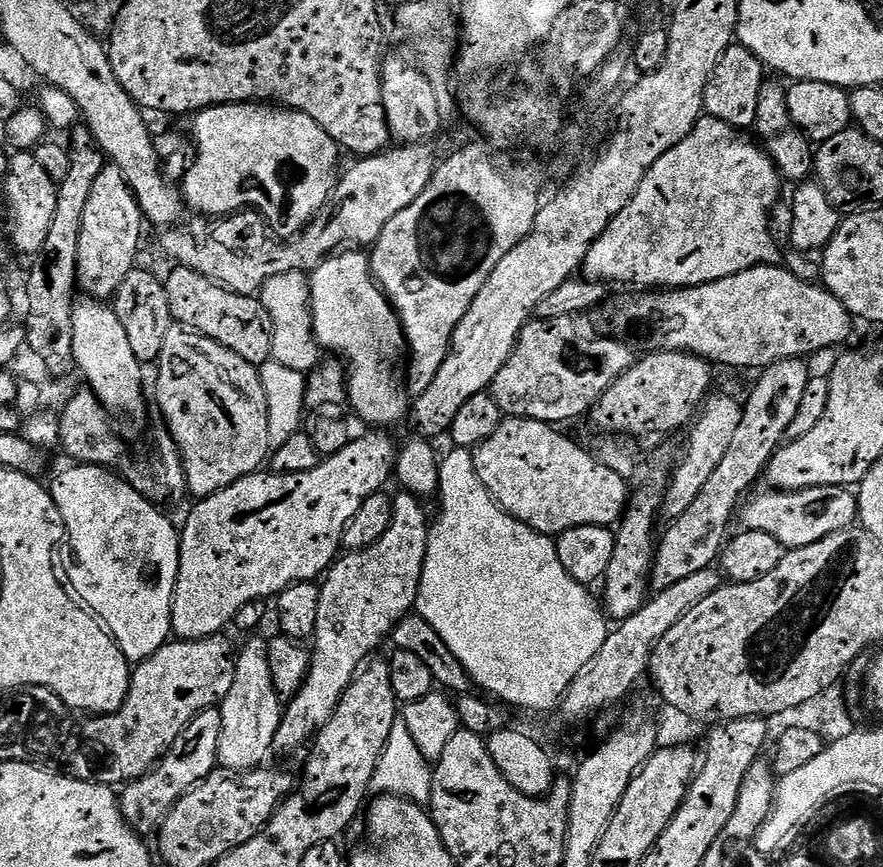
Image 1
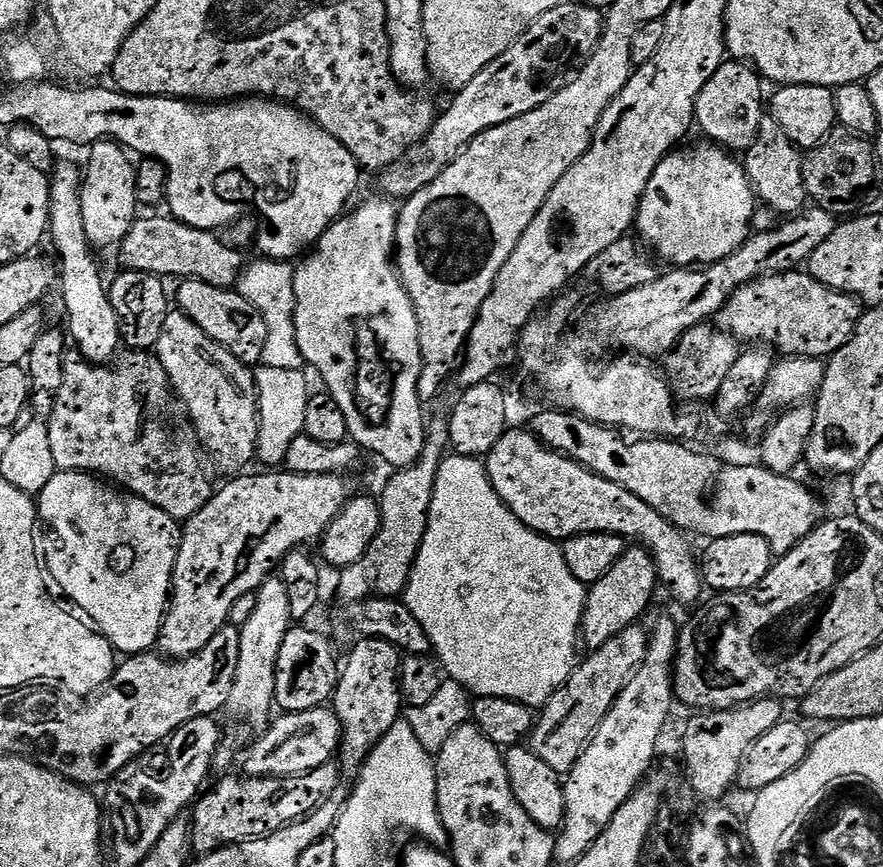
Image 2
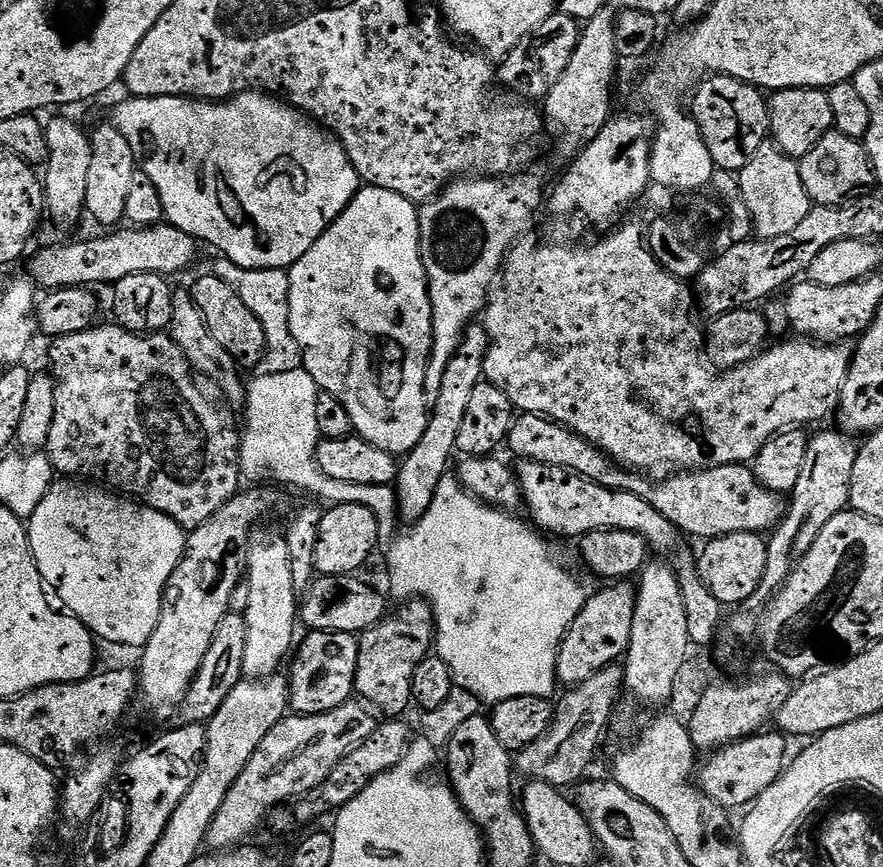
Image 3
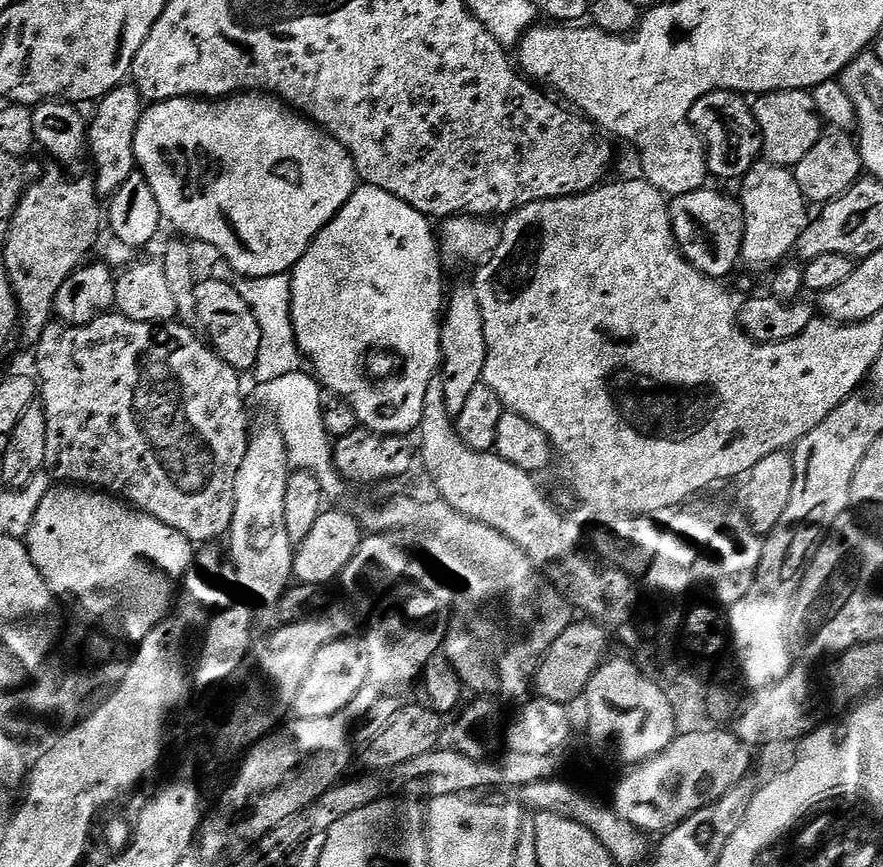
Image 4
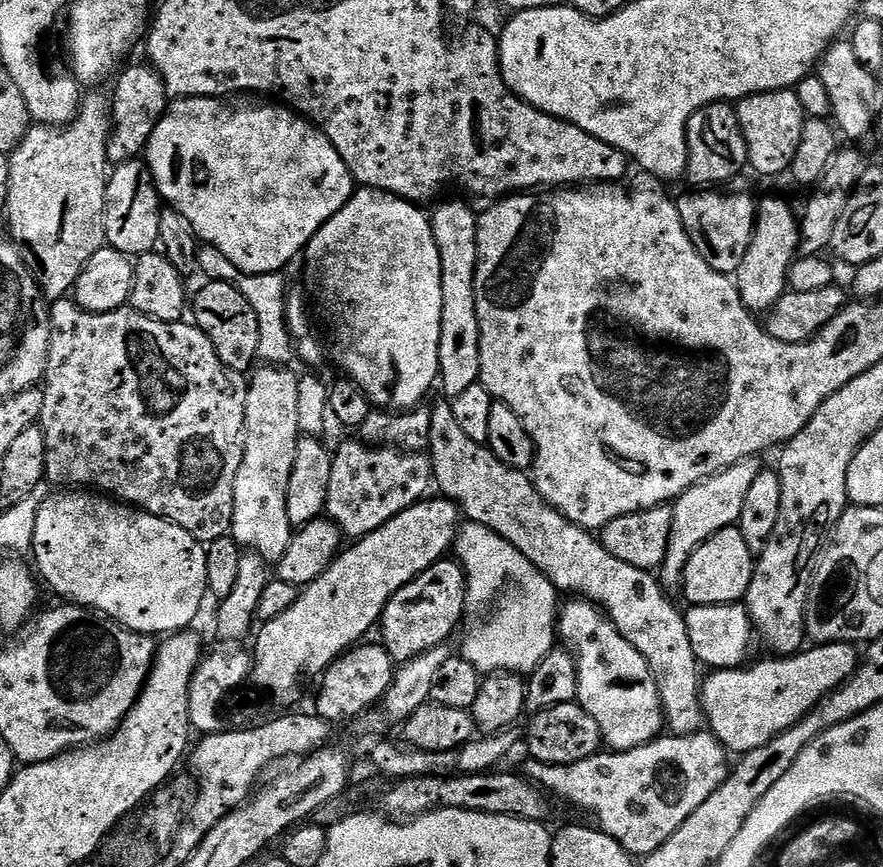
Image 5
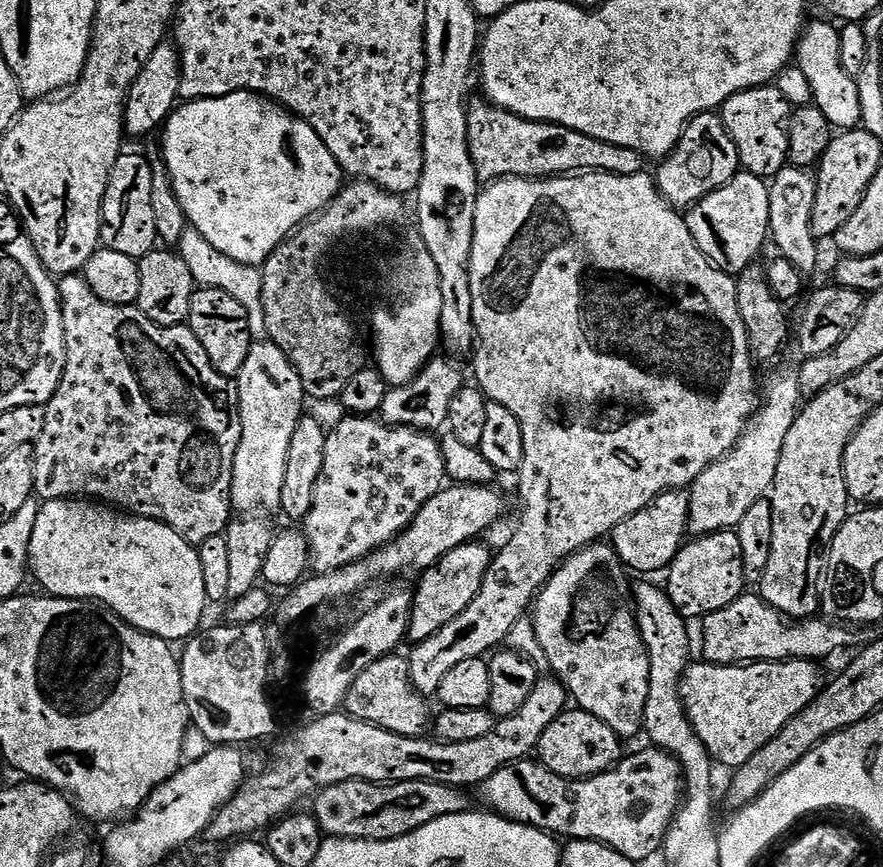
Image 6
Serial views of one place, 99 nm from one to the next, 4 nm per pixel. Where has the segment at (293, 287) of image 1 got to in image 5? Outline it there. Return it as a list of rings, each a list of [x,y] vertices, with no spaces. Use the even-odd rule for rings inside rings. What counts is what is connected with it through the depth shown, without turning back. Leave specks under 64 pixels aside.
[[[201,247],[198,253],[198,268],[205,272],[208,280],[221,280],[233,284],[238,291],[254,306],[254,314],[258,314],[258,356],[265,365],[284,366],[288,359],[294,356],[294,341],[288,332],[286,322],[286,287],[284,288],[283,275],[271,272],[265,276],[247,276],[240,272],[226,254],[216,248]]]

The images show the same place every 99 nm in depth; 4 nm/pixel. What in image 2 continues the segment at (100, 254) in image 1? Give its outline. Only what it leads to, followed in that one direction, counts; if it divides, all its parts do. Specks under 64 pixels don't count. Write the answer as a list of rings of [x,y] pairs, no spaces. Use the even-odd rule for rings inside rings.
[[[99,140],[91,145],[92,157],[88,160],[88,168],[83,173],[84,187],[80,190],[80,201],[82,202],[82,222],[86,222],[86,238],[92,243],[93,249],[100,248],[115,249],[126,238],[128,231],[138,219],[138,205],[136,202],[136,169],[133,157],[115,140]]]

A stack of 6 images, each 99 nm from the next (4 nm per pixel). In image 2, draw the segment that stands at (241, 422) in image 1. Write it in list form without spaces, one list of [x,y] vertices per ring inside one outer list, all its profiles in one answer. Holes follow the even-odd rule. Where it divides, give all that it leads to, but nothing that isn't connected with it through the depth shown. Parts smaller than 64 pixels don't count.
[[[179,310],[169,311],[166,322],[162,326],[162,338],[158,338],[154,349],[154,355],[160,359],[166,374],[170,378],[172,388],[180,397],[180,403],[184,405],[188,417],[192,419],[192,425],[196,431],[196,437],[200,440],[201,449],[209,457],[216,459],[216,464],[228,474],[240,474],[245,471],[248,463],[257,459],[259,440],[260,408],[257,396],[256,377],[249,374],[249,365],[242,363],[234,354],[230,354],[218,342],[214,342],[205,334],[197,324]],[[236,376],[248,377],[244,380],[244,388]],[[209,452],[209,453],[208,453]]]

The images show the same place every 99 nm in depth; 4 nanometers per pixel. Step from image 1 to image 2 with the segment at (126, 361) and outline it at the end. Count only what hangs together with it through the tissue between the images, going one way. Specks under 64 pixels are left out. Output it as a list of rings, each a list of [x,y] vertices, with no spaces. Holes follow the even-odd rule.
[[[57,163],[50,173],[52,189],[50,190],[50,218],[48,219],[48,230],[50,233],[50,244],[56,247],[56,252],[60,255],[58,259],[58,292],[64,295],[64,308],[68,311],[67,335],[71,343],[76,343],[75,351],[83,356],[85,360],[92,364],[101,366],[115,361],[122,348],[120,338],[120,327],[118,326],[118,314],[114,314],[114,306],[109,289],[106,287],[106,280],[100,277],[100,268],[96,265],[97,253],[92,247],[92,243],[86,238],[86,222],[82,222],[82,202],[80,201],[80,190],[84,187],[84,177],[82,168],[76,164]]]

